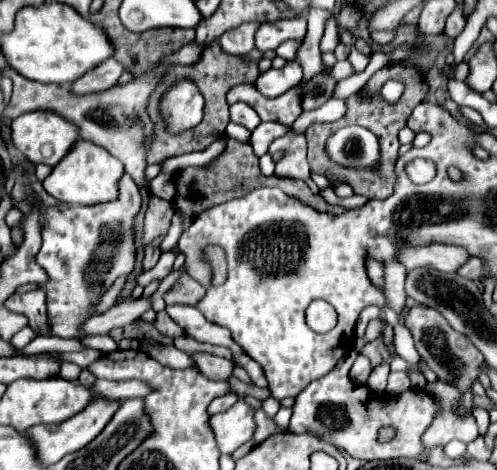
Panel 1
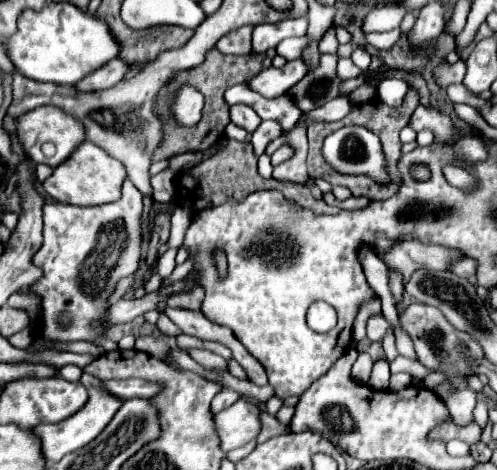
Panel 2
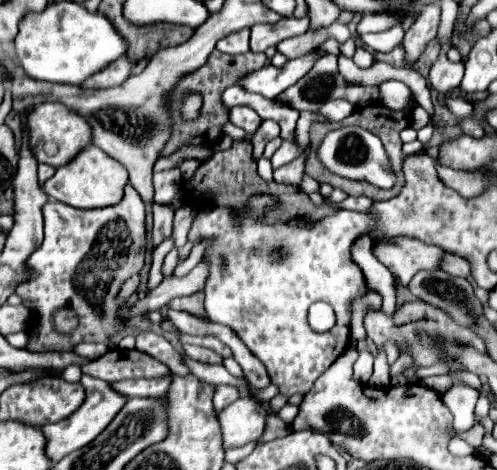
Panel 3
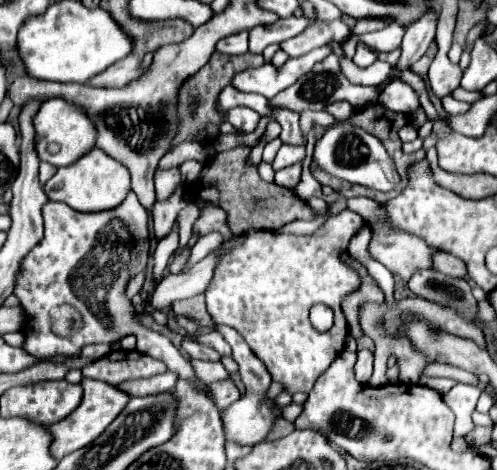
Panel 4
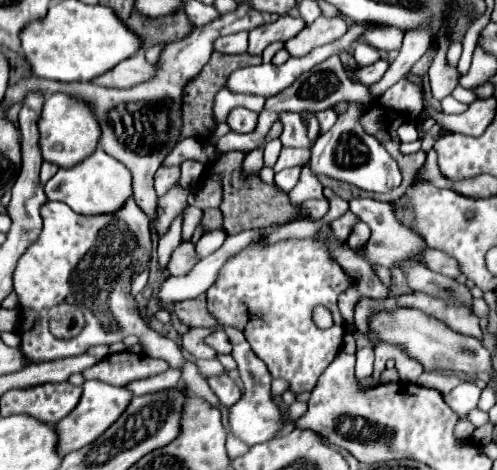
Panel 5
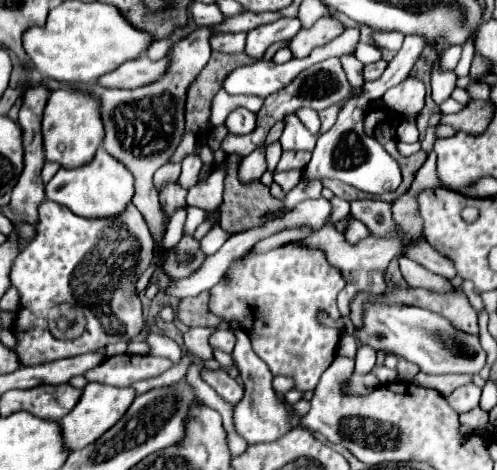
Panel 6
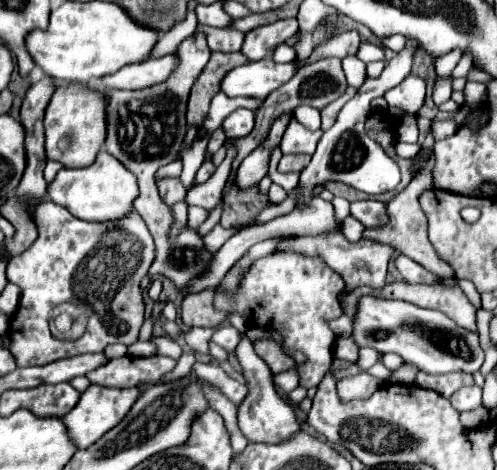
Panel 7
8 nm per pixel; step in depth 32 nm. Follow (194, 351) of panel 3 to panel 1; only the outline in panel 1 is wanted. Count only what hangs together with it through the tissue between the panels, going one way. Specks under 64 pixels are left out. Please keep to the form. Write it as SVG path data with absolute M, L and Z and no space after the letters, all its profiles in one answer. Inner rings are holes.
M196 354L194 360L202 370L202 374L210 380L228 380L232 376L232 370L234 370L232 360L224 360L212 354Z

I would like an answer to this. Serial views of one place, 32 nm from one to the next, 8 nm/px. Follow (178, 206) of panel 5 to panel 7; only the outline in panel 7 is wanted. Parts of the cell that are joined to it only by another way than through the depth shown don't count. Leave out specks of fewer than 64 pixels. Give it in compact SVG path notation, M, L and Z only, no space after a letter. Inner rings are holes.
M180 178L176 180L160 180L158 182L158 190L160 190L160 196L162 200L172 208L176 202L182 202L186 196L184 196L184 186L180 184Z

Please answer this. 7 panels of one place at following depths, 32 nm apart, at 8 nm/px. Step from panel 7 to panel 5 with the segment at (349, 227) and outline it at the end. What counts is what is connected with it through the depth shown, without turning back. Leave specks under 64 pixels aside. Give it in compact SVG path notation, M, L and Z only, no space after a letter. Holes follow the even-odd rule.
M360 222L360 224L356 224L356 228L352 230L352 234L350 234L350 238L348 238L348 246L350 246L352 250L358 250L360 246L364 246L364 244L368 242L368 238L370 238L370 228L368 228L364 222Z

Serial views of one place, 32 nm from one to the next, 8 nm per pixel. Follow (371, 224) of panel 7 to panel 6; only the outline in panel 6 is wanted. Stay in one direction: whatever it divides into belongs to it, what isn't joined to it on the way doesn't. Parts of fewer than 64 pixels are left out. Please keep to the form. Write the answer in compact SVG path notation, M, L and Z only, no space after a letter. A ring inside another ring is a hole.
M354 200L350 202L356 220L364 222L370 228L370 238L362 240L360 244L352 246L346 240L340 238L338 232L314 232L310 238L306 238L304 242L314 246L314 248L322 248L326 252L326 258L332 266L340 268L340 272L344 272L344 278L348 280L346 288L342 290L342 296L338 298L338 308L342 316L350 316L350 302L358 292L368 292L368 294L380 295L385 293L387 285L385 282L385 272L388 264L394 258L404 256L404 252L410 248L410 238L400 232L396 228L396 222L392 220L392 210L388 202L378 202L378 200Z

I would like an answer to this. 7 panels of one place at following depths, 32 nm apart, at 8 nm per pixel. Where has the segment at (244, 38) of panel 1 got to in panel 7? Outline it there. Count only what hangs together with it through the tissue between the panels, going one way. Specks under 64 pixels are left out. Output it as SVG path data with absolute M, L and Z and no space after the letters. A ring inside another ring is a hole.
M198 26L198 30L206 32L208 36L208 46L210 50L216 52L240 52L244 44L244 32L236 30L222 30L222 28L210 28L210 26Z

